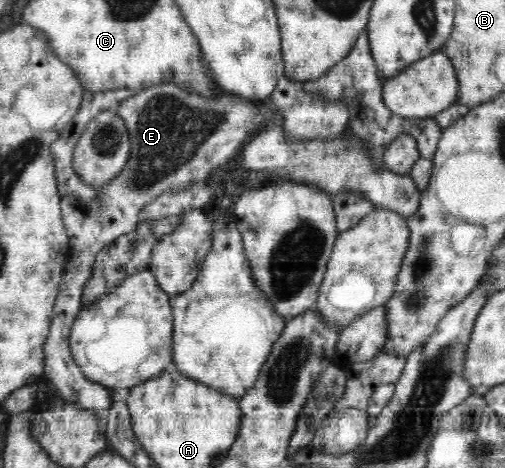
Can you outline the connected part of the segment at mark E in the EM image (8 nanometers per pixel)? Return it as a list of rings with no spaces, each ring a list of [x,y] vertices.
[[[156,84],[140,90],[123,102],[114,106],[114,110],[124,119],[127,126],[131,149],[128,164],[118,173],[89,203],[83,203],[79,197],[66,195],[60,199],[62,220],[69,236],[69,254],[67,255],[61,287],[53,308],[52,323],[47,339],[44,341],[44,374],[50,383],[56,386],[55,392],[70,403],[77,403],[82,408],[95,412],[109,409],[113,406],[113,397],[109,388],[100,383],[88,380],[82,369],[73,359],[69,347],[69,335],[73,329],[76,315],[81,311],[82,296],[86,283],[92,279],[97,253],[104,247],[116,242],[122,235],[133,231],[138,225],[139,214],[145,205],[157,199],[163,191],[181,191],[191,185],[207,182],[209,177],[228,163],[235,153],[247,142],[251,133],[257,133],[265,124],[275,122],[280,124],[284,117],[278,109],[251,104],[245,98],[231,94],[221,94],[219,97],[204,97],[187,91],[175,84]]]

